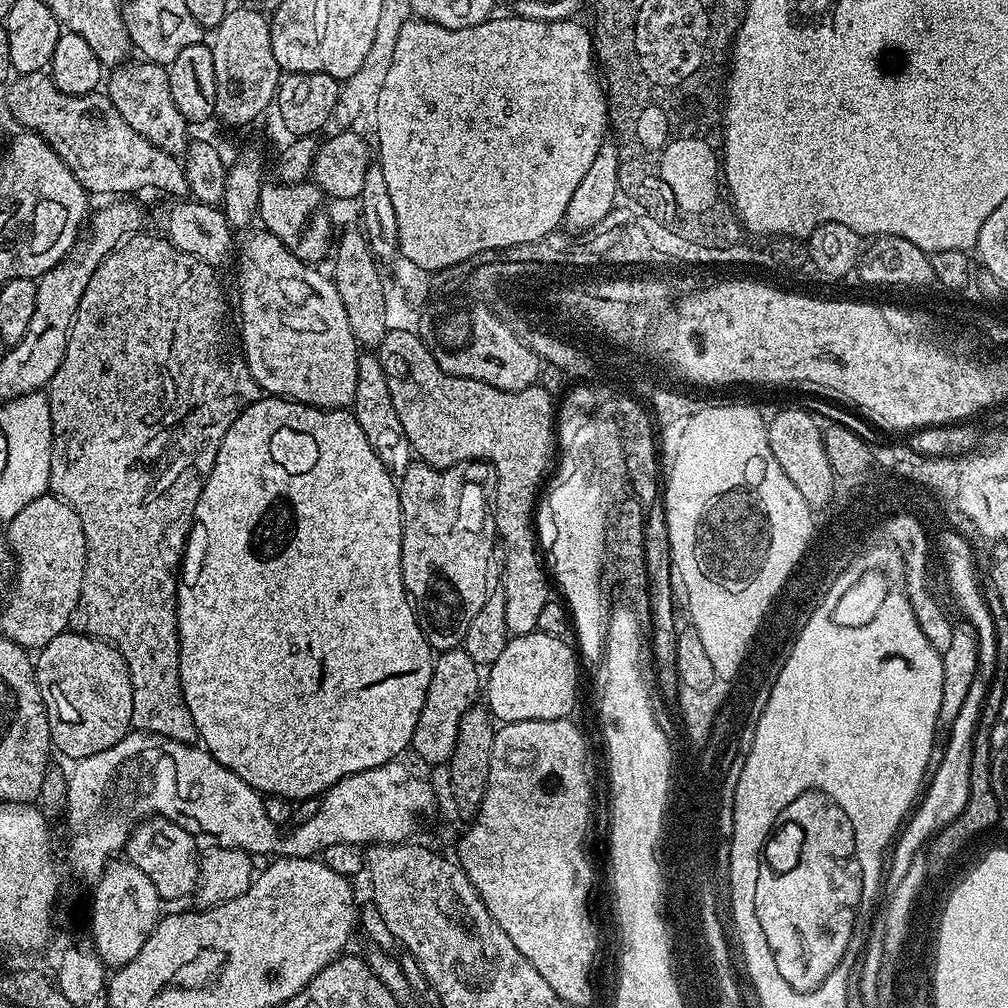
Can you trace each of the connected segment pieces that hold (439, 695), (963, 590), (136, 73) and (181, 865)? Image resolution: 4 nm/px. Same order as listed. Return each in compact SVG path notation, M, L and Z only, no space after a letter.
M463 647L441 651L432 666L426 702L422 706L422 714L418 714L418 726L414 726L411 751L416 751L428 764L447 765L458 742L458 726L465 714L477 703L476 695L479 692L481 695L482 672L470 654L466 654Z
M944 526L936 533L938 534L936 538L934 536L934 548L935 551L936 548L940 551L940 560L944 563L948 592L956 599L956 604L964 615L961 617L976 631L978 666L974 682L970 682L970 694L966 694L966 702L962 702L962 710L958 710L958 718L954 718L954 722L947 729L948 740L946 739L944 744L942 766L938 766L938 774L934 774L927 781L914 811L907 817L902 831L895 837L894 847L890 852L890 867L886 872L889 885L894 885L899 880L899 875L903 875L904 868L908 868L908 860L912 860L912 852L916 852L916 844L920 844L920 840L926 843L940 829L954 822L958 814L962 814L970 794L972 740L976 737L976 724L980 721L980 711L983 710L984 700L988 697L988 686L992 683L992 675L998 670L998 664L996 664L996 622L998 620L990 612L990 606L986 606L981 565L969 555L968 543L964 544L964 537L955 534L955 529Z
M134 60L111 69L112 77L109 80L107 77L106 80L106 95L131 129L136 130L166 154L183 157L190 143L190 121L182 114L182 110L178 110L178 106L174 106L174 94L170 94L167 67L156 64L153 60Z
M165 816L145 818L132 829L126 845L126 860L150 878L161 901L180 900L188 895L191 897L196 891L200 876L196 840L197 837L193 833L186 831Z

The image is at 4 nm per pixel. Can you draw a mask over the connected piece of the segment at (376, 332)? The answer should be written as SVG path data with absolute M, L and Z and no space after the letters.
M359 227L348 228L341 236L339 233L338 243L334 248L334 256L335 252L336 272L334 271L334 279L338 294L342 297L347 318L350 321L350 328L354 330L354 336L361 347L379 347L382 338L388 332L385 327L386 305L381 280L381 265L373 256L371 248L368 247L368 238Z

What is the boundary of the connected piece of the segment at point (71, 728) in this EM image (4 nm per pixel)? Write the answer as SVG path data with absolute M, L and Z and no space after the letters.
M65 630L35 653L34 667L50 722L52 743L59 755L61 752L69 756L72 762L79 762L90 754L102 754L102 750L110 750L110 746L128 735L132 728L132 675L115 644L97 640L95 636L83 636L81 632Z

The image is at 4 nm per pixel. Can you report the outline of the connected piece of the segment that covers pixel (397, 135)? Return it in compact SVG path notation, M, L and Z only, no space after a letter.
M515 14L509 16L497 15L495 18L484 20L478 26L470 26L462 30L450 30L443 28L437 24L432 24L428 20L421 20L419 18L411 18L396 32L396 41L390 47L389 69L386 70L386 78L382 82L380 92L375 93L378 98L377 114L378 122L375 126L374 139L376 144L380 147L380 156L378 152L378 163L382 170L382 178L386 182L386 187L390 189L390 202L394 202L394 214L398 218L398 242L400 243L399 255L415 266L424 268L428 273L439 273L439 268L452 268L455 264L471 261L474 254L480 251L494 251L499 248L514 246L515 244L522 244L534 242L535 239L540 239L544 235L557 231L564 223L564 215L570 206L570 198L574 198L574 192L578 187L578 182L582 182L582 178L586 178L586 170L590 170L592 157L596 152L596 145L600 143L601 132L603 132L603 124L608 120L608 106L607 98L604 96L603 86L601 86L599 79L594 78L593 67L591 65L591 56L594 53L594 36L591 31L588 32L582 25L576 24L575 19L563 20L562 22L538 22L530 18L522 18Z

